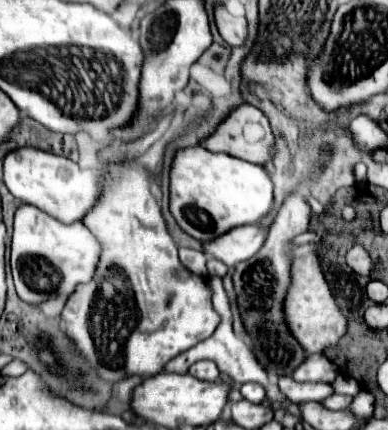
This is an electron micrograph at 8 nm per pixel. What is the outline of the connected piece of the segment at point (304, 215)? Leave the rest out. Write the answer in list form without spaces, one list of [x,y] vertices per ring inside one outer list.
[[[299,193],[289,195],[285,203],[281,205],[281,209],[277,211],[275,221],[259,253],[239,263],[233,271],[237,303],[239,303],[245,329],[253,341],[253,351],[259,363],[269,373],[271,381],[277,381],[277,377],[281,375],[291,375],[305,359],[303,349],[299,347],[299,343],[295,343],[295,339],[291,339],[291,333],[287,331],[281,309],[283,309],[287,287],[289,287],[289,247],[291,247],[289,241],[295,235],[305,233],[309,229],[309,215],[311,215],[311,209],[305,203],[305,197]]]

